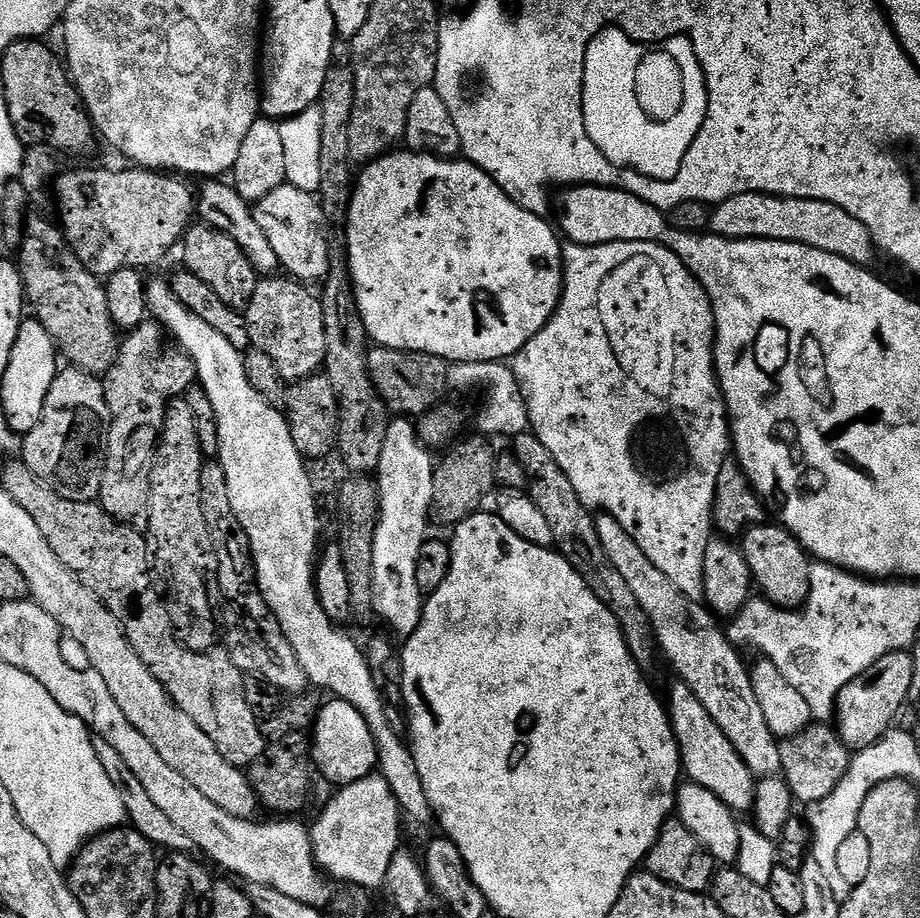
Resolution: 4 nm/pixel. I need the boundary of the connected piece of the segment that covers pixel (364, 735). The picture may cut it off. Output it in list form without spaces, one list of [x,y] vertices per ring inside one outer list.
[[[329,699],[319,707],[312,727],[310,755],[315,771],[332,786],[344,787],[371,775],[377,767],[377,748],[370,728],[356,707],[345,700]]]

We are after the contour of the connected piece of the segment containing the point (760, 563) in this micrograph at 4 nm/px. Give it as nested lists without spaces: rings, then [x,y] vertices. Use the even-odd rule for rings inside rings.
[[[765,522],[743,533],[742,547],[753,585],[763,599],[779,608],[799,610],[804,607],[812,585],[812,564],[808,551],[797,542],[793,532],[786,531],[779,522]]]

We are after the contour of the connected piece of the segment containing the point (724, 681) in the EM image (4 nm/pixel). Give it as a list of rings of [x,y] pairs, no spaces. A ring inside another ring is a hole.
[[[597,513],[594,518],[595,529],[606,556],[611,565],[617,567],[618,574],[626,578],[634,598],[638,598],[638,606],[646,610],[646,618],[652,623],[652,634],[656,638],[659,651],[672,663],[679,679],[710,710],[710,718],[722,726],[722,734],[734,742],[734,750],[746,762],[752,775],[779,776],[780,746],[778,737],[766,726],[766,717],[762,714],[762,706],[758,706],[758,698],[754,698],[752,677],[749,665],[744,665],[741,653],[735,644],[728,640],[727,631],[719,628],[717,617],[703,603],[692,600],[666,574],[643,554],[642,548],[634,542],[621,523],[608,513]]]

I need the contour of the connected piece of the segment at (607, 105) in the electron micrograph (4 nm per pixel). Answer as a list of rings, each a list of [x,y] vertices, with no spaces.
[[[609,26],[600,31],[600,35],[594,37],[586,50],[586,62],[584,63],[584,125],[591,136],[592,141],[606,154],[610,162],[619,164],[621,168],[633,168],[651,180],[673,180],[686,158],[686,150],[694,142],[698,130],[704,121],[706,111],[706,89],[704,87],[704,67],[698,62],[696,51],[691,40],[681,34],[673,36],[670,40],[661,40],[653,43],[651,47],[641,44],[638,40],[632,40],[625,32],[615,26]]]

